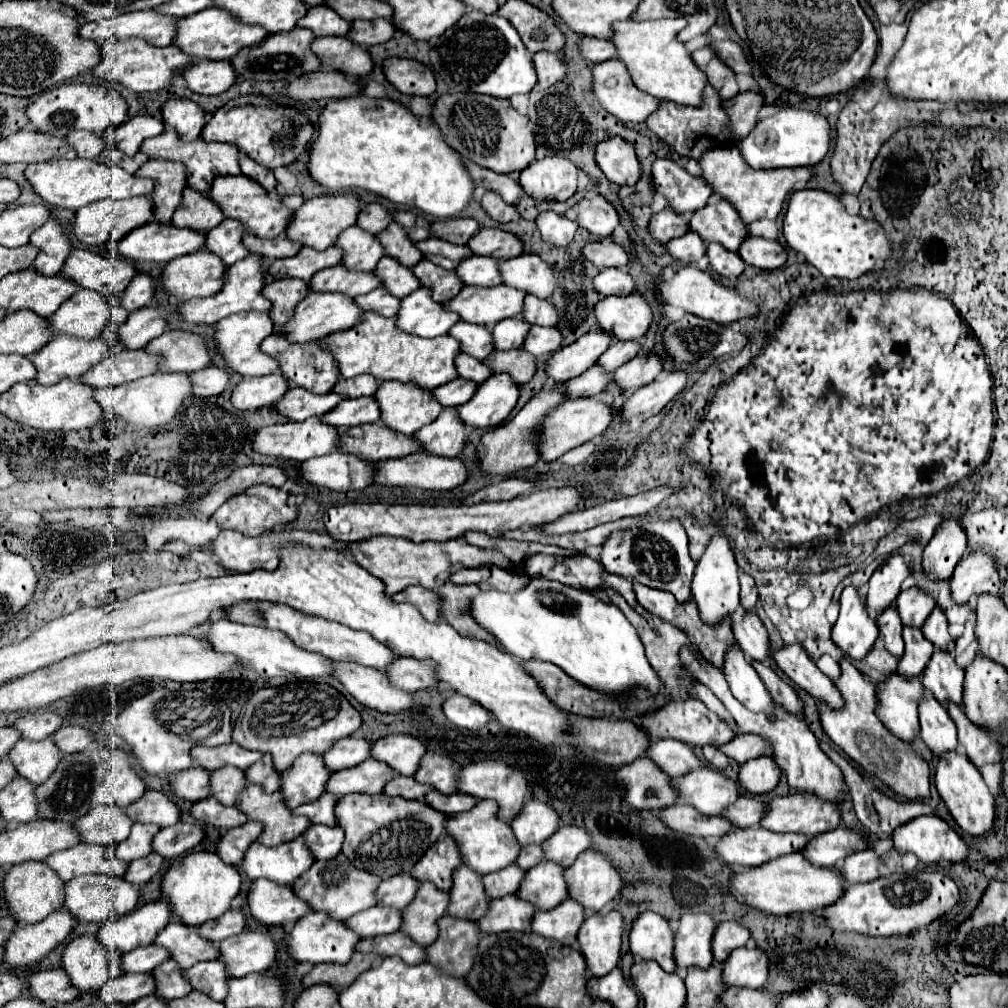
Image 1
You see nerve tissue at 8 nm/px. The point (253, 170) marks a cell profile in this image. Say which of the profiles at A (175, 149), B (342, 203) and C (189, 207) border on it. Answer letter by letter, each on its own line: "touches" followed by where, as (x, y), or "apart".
A: touches (239, 163)
B: apart
C: apart

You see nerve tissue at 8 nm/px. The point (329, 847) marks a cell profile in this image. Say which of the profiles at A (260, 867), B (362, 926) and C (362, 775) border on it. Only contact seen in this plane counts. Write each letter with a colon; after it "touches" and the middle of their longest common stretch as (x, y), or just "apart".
A: touches (308, 848)
B: apart
C: apart

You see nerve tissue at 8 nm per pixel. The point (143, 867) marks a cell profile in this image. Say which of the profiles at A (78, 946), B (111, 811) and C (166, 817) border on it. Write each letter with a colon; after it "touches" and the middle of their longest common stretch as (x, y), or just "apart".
A: apart
B: apart
C: apart

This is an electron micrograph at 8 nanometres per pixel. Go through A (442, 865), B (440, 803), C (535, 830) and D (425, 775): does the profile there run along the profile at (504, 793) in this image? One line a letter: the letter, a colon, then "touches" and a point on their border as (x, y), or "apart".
A: apart
B: touches (470, 794)
C: touches (521, 809)
D: touches (458, 780)

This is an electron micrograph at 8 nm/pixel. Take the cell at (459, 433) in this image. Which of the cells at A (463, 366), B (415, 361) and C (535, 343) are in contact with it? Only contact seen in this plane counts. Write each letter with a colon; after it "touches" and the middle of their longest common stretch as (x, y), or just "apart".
A: apart
B: apart
C: apart

